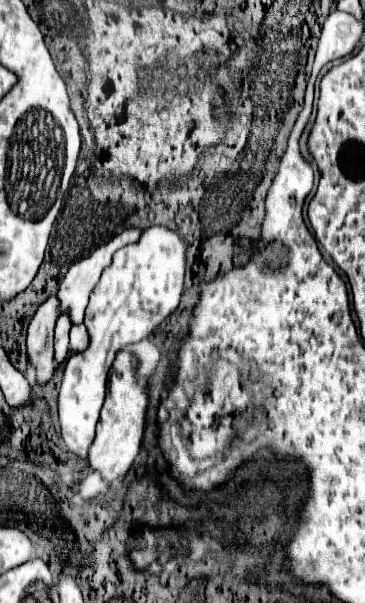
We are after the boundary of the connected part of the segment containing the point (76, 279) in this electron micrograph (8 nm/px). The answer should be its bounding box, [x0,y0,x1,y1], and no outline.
[59,228,143,324]

